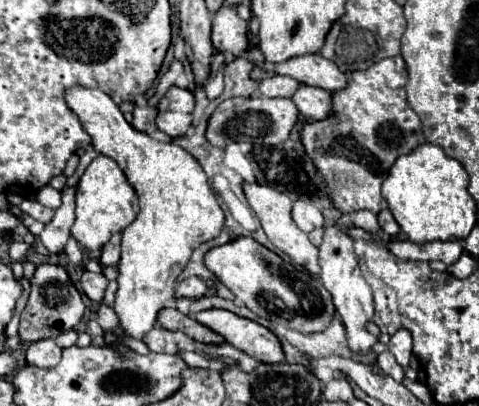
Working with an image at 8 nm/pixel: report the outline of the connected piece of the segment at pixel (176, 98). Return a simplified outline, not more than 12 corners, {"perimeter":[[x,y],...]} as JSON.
{"perimeter":[[170,87],[156,125],[172,139],[192,125],[194,95]]}

